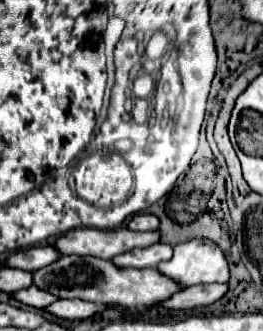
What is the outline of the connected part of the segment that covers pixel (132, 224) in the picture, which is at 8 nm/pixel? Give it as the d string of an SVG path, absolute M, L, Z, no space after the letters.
M138 214L138 216L134 216L134 218L128 222L128 228L130 228L130 230L136 230L136 232L158 230L158 226L160 226L160 220L158 220L154 214Z

